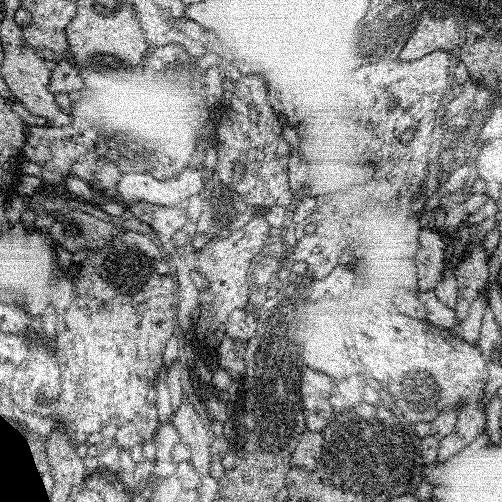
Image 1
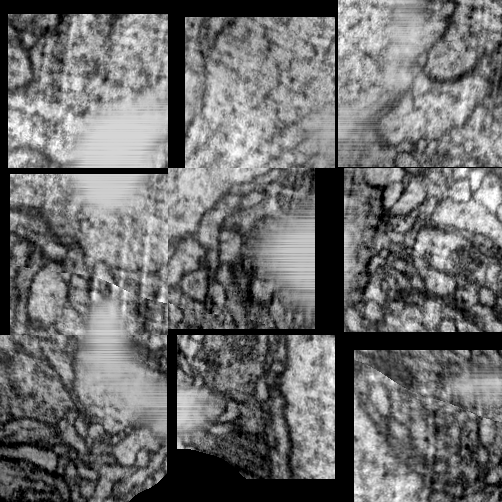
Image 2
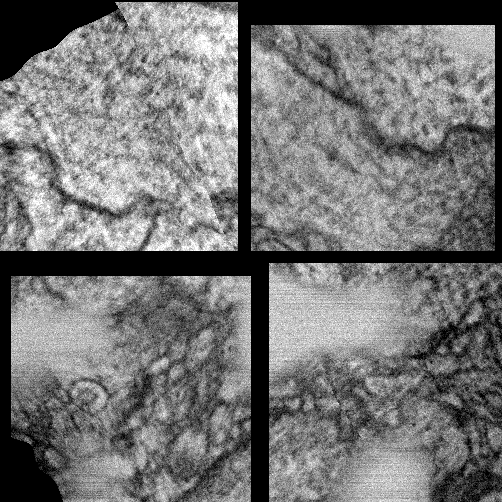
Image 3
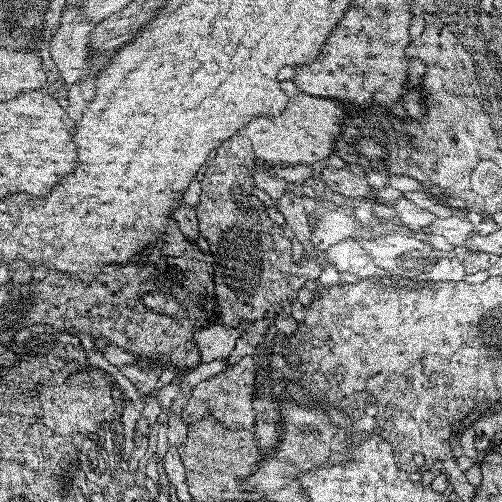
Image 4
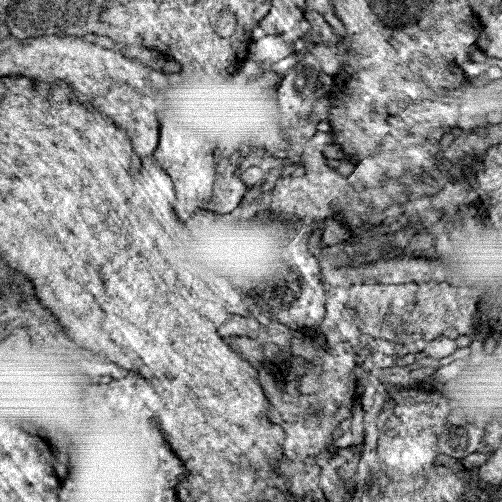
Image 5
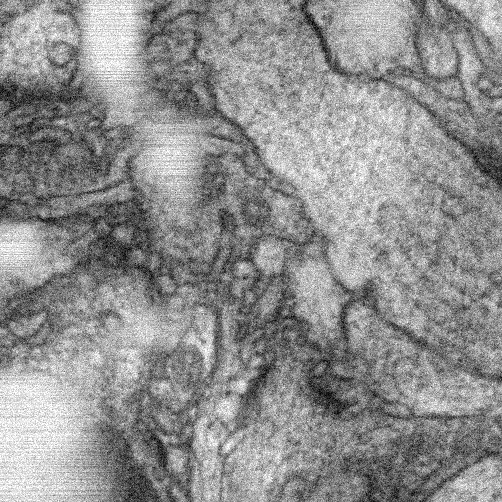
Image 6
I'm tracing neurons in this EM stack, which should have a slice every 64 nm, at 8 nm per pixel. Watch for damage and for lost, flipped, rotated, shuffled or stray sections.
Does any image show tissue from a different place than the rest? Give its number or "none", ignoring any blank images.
1

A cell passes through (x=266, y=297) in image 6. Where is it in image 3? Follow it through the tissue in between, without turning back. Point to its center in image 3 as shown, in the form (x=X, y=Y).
(x=202, y=345)

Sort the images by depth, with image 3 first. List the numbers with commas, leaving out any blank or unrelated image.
3, 4, 5, 6, 2

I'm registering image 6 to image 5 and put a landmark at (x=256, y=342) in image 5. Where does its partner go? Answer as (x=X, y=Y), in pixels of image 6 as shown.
(x=212, y=133)

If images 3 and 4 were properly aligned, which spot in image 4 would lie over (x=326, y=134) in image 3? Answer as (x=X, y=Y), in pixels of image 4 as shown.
(x=109, y=133)

